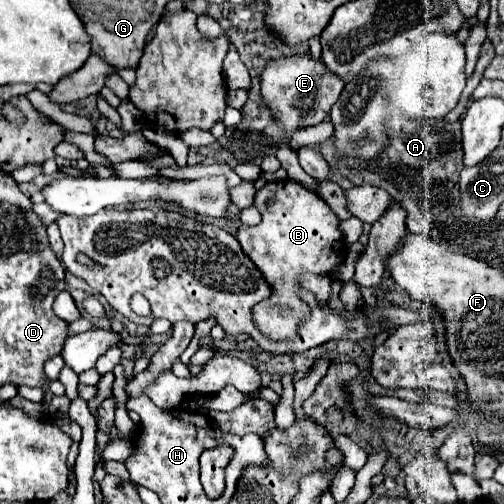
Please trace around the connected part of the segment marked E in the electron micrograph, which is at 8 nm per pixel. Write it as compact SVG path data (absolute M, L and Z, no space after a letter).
M311 54L271 60L261 74L261 96L265 104L279 116L279 122L287 132L323 122L331 106L337 102L343 86L345 84L333 76L321 60L313 60Z

